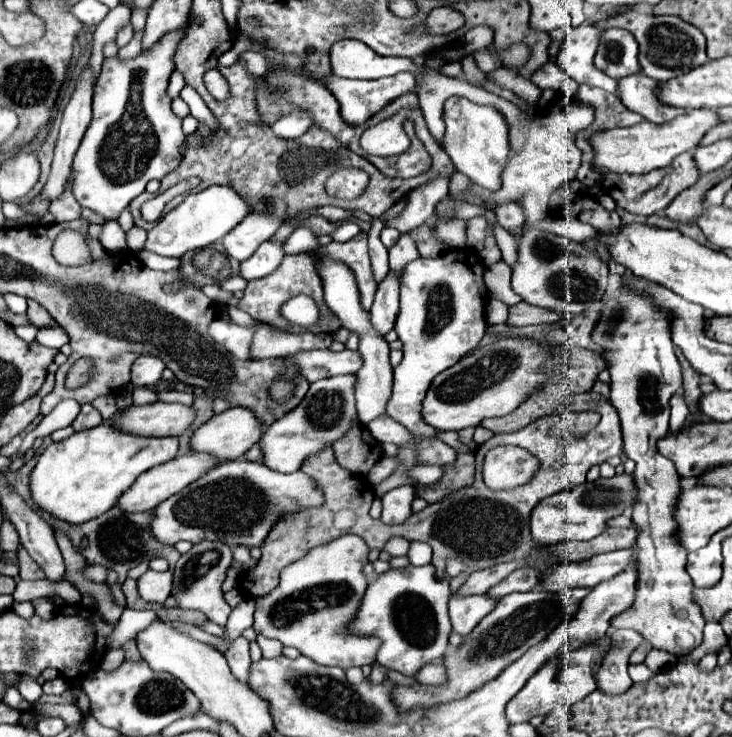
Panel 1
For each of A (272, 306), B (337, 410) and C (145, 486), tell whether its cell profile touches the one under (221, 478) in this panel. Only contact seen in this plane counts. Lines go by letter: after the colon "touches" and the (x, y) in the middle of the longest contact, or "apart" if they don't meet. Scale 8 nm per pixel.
A: apart
B: touches (277, 470)
C: touches (186, 486)

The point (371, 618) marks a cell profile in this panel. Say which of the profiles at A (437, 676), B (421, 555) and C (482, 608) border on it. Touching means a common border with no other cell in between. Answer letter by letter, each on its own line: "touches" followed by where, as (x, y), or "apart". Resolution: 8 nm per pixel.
A: touches (427, 664)
B: touches (420, 565)
C: touches (448, 613)

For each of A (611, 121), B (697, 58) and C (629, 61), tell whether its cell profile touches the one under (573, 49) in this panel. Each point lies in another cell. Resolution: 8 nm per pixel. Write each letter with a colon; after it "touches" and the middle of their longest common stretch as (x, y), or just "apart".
A: touches (598, 87)
B: touches (614, 15)
C: touches (596, 65)

